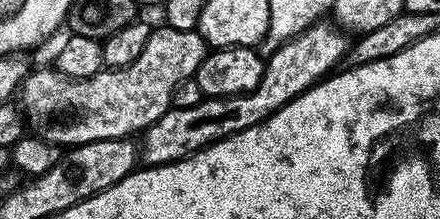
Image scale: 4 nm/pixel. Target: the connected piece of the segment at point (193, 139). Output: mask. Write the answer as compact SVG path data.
M333 22L315 23L292 37L292 41L280 45L276 53L268 56L265 60L266 68L260 77L260 85L256 85L254 91L223 99L204 97L200 105L192 105L188 109L174 107L158 118L141 132L141 162L151 167L158 167L162 163L175 163L176 160L186 159L212 143L219 143L244 129L252 129L252 125L263 123L288 101L313 87L323 77L329 76L345 60L347 50L347 36Z

